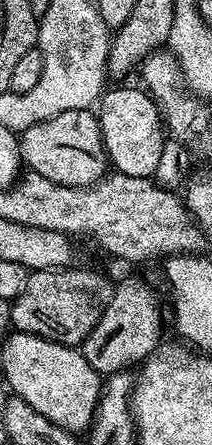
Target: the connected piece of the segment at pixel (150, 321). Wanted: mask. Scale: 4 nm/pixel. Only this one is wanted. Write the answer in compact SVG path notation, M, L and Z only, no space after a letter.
M125 280L113 289L111 302L103 310L99 322L91 330L91 334L80 345L79 350L87 358L89 365L102 377L108 378L113 373L124 373L134 366L140 365L149 355L156 352L161 336L161 308L157 305L157 296L141 280Z

